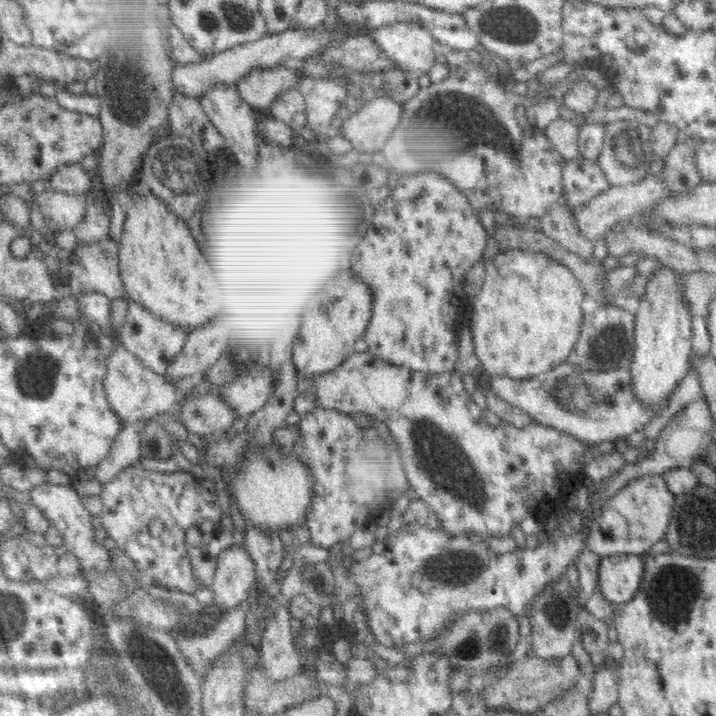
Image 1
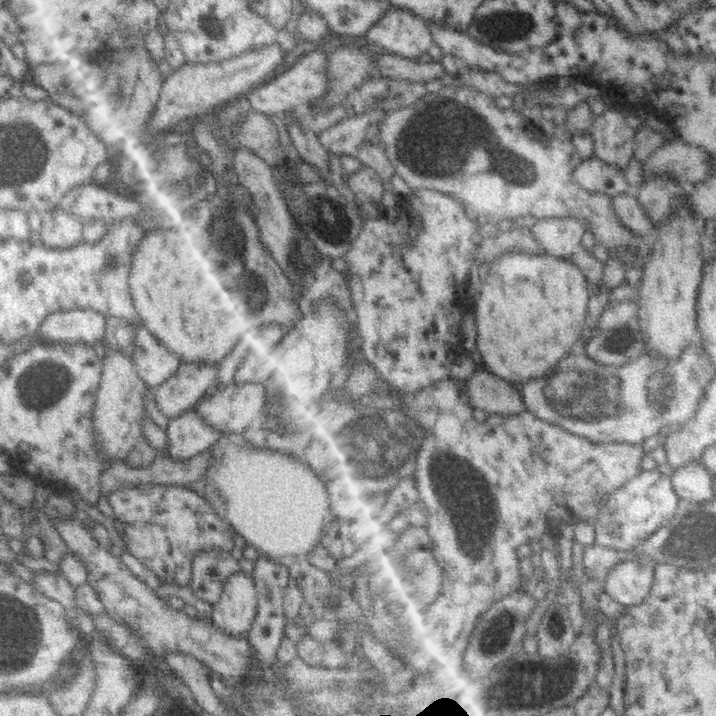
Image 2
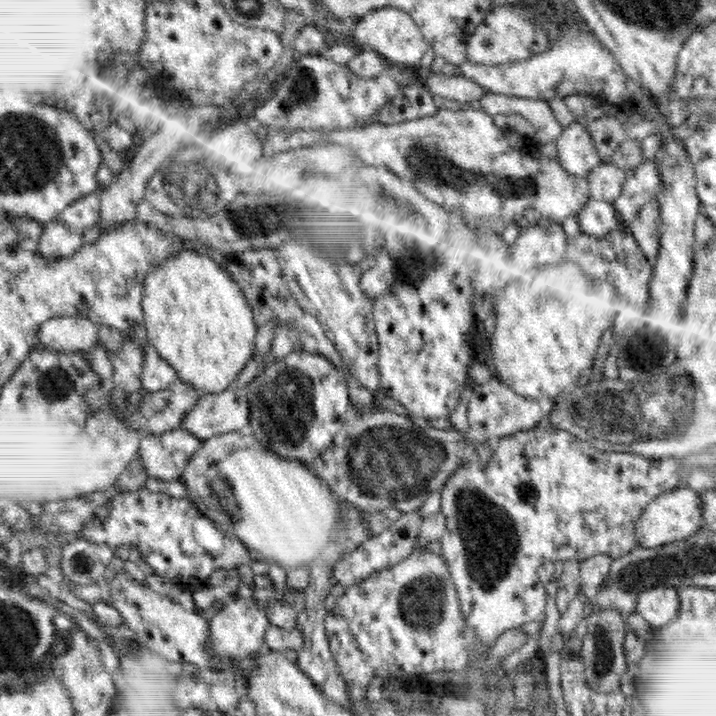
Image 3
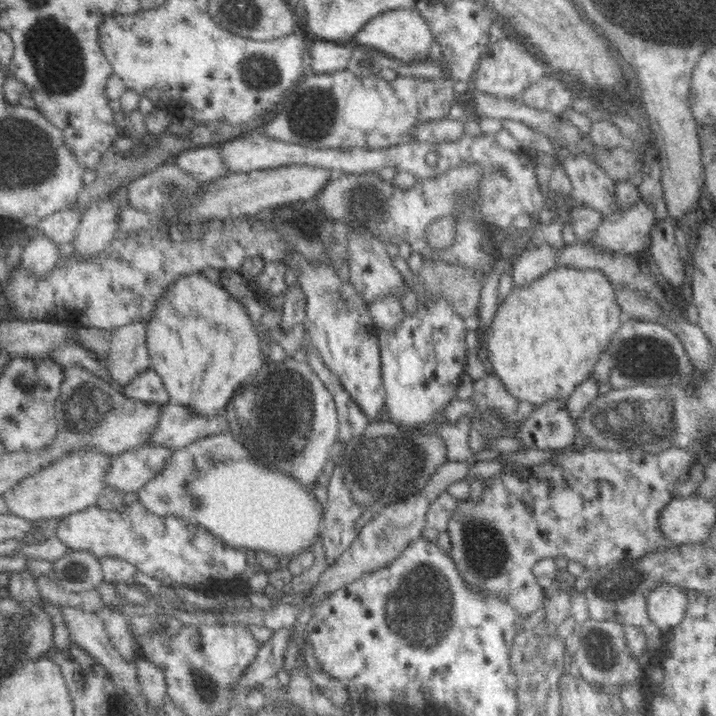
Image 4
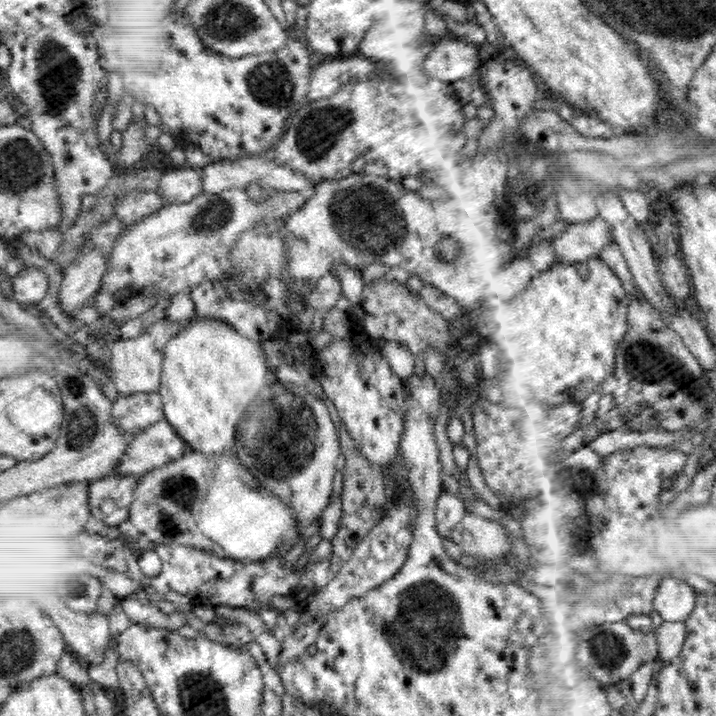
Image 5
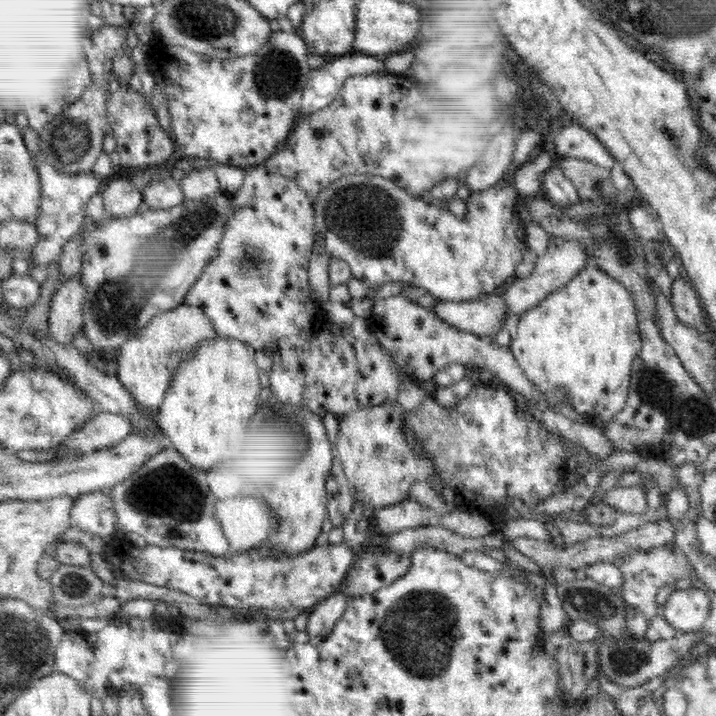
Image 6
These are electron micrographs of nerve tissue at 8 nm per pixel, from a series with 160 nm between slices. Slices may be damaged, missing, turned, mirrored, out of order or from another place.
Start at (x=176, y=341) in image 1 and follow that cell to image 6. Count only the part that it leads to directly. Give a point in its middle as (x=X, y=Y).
(x=105, y=429)

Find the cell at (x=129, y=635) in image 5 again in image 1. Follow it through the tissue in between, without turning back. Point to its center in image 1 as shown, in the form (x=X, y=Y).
(x=236, y=573)

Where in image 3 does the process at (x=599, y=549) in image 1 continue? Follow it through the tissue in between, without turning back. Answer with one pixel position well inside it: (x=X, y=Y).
(x=672, y=516)

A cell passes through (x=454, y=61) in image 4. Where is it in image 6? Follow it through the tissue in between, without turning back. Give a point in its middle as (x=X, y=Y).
(x=329, y=28)

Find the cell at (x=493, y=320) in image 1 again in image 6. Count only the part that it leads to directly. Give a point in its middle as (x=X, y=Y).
(x=577, y=348)

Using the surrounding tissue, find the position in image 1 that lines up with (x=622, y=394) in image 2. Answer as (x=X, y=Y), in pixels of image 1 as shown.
(x=626, y=400)

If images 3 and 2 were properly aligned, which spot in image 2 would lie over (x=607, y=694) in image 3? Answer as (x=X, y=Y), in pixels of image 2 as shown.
(x=595, y=684)

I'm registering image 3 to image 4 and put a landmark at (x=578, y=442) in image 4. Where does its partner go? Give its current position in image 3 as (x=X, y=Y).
(x=586, y=446)

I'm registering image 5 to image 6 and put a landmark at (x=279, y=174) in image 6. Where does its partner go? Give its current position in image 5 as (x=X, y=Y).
(x=281, y=182)

